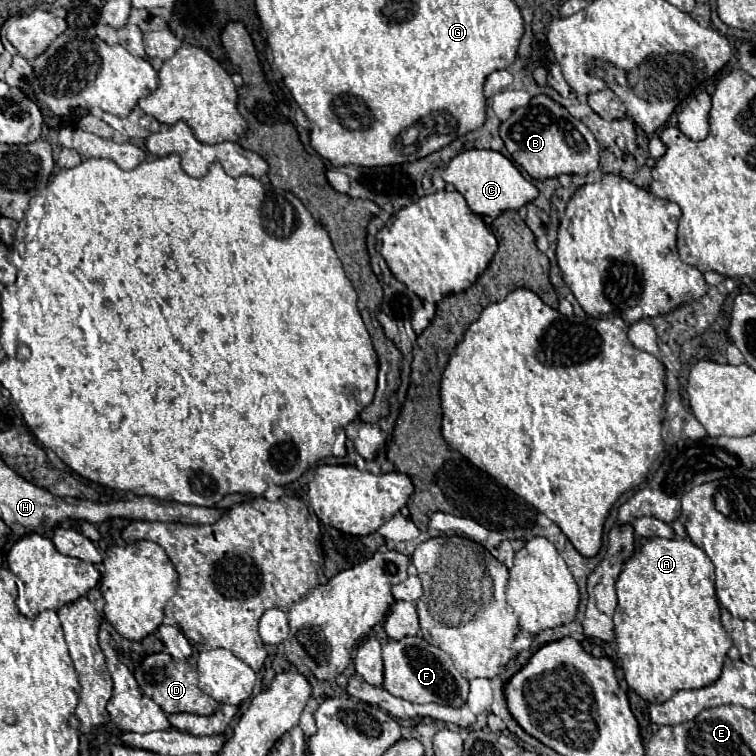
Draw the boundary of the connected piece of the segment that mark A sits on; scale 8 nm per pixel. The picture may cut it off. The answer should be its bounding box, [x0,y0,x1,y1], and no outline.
[614,539,732,703]

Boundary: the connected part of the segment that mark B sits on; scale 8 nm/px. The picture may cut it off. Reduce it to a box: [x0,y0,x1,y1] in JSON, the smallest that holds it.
[500,95,600,181]

